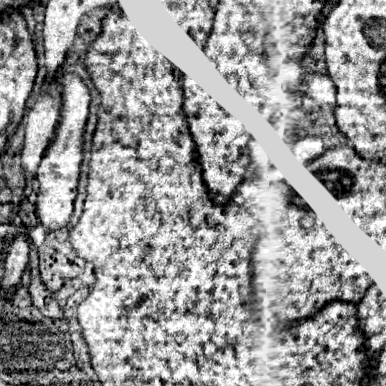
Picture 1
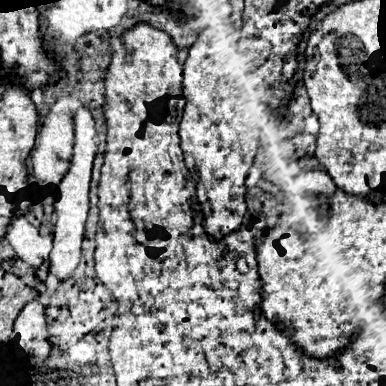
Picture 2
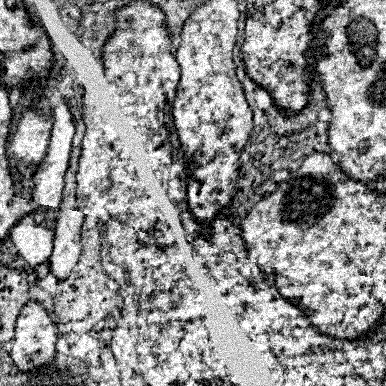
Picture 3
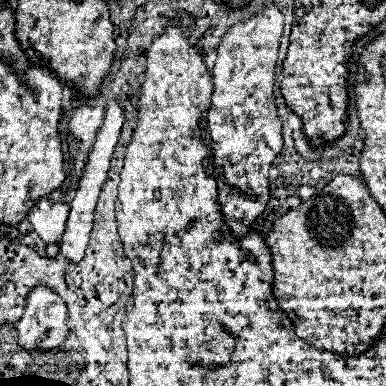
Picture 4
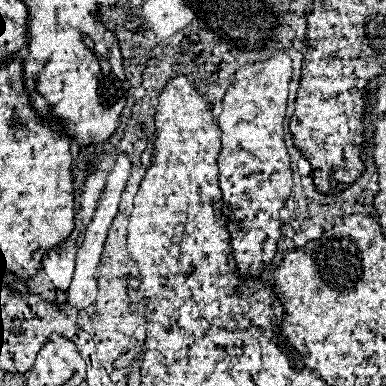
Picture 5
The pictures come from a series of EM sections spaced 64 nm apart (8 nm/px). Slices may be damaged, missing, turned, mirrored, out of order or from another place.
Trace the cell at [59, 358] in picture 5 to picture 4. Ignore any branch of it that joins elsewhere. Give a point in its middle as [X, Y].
[44, 325]

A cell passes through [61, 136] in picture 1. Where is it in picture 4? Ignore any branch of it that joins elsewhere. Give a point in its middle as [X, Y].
[76, 240]

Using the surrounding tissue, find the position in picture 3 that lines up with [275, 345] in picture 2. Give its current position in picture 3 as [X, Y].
[295, 322]

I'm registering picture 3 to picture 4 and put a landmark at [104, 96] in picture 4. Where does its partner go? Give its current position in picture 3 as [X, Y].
[53, 112]

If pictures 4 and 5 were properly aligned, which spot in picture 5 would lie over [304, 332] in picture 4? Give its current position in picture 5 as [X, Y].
[317, 368]

